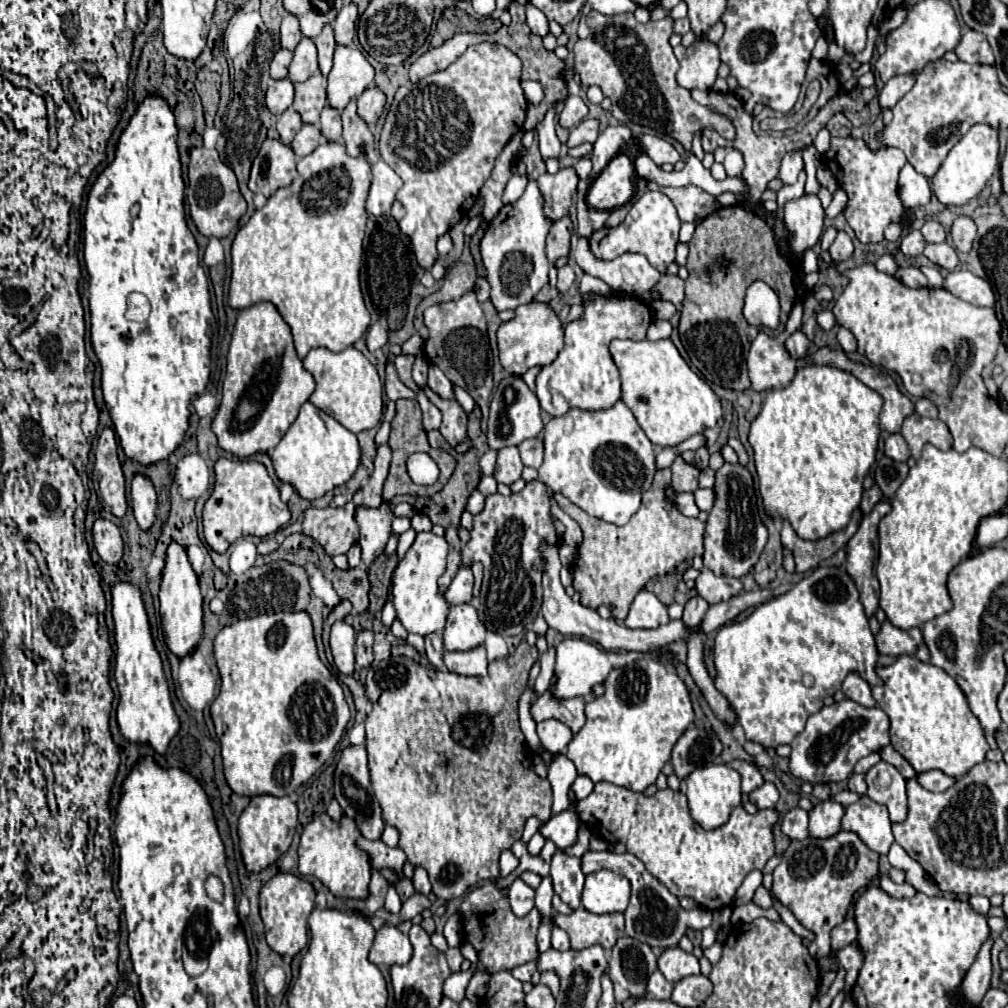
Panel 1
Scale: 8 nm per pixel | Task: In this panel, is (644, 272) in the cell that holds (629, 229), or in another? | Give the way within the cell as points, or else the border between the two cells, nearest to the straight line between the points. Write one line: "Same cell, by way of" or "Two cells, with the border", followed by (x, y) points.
Two cells, with the border (589, 238), (590, 248), (598, 260), (610, 261), (627, 253), (643, 254), (656, 270), (663, 273)

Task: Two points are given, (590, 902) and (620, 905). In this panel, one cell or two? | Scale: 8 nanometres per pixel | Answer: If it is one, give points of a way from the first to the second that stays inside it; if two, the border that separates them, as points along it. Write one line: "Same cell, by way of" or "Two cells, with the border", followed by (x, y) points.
Same cell, by way of (603, 904)

